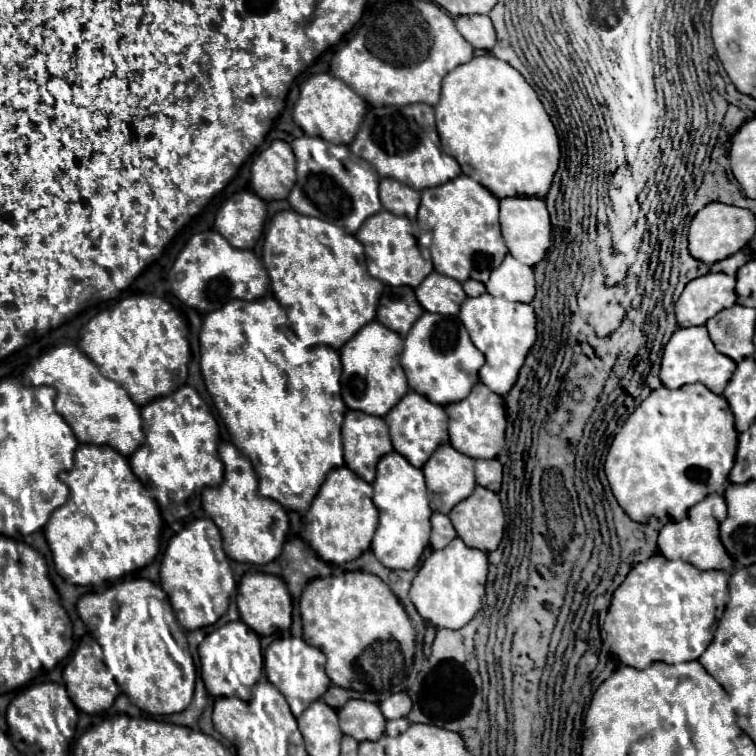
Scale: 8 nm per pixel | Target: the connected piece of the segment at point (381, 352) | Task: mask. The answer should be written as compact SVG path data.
M376 320L368 322L352 340L344 344L344 348L340 348L340 358L344 366L340 378L342 398L348 408L368 412L372 416L386 416L390 408L396 406L396 400L400 400L400 396L408 392L408 382L400 364L402 348L404 340Z

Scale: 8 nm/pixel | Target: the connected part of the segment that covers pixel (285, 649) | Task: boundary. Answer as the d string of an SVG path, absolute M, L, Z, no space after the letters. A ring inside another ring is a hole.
M290 636L274 640L264 652L264 672L268 680L284 694L294 716L300 716L304 708L308 708L308 704L320 700L328 690L330 678L324 672L324 664L326 656L318 648L306 644L301 637Z

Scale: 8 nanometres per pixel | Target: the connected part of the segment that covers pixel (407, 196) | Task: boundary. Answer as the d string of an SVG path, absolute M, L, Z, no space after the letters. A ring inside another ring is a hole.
M392 178L380 180L380 202L382 206L396 214L396 216L408 216L410 220L416 218L416 210L420 206L420 192L408 188L406 184L400 184Z

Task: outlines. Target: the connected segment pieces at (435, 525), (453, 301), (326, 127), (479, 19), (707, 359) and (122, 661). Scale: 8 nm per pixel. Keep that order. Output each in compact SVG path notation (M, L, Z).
M434 512L432 514L432 538L430 538L430 544L432 548L444 548L448 546L452 540L456 538L456 530L450 522L450 518L446 514L438 514Z
M432 272L416 288L416 298L420 300L422 308L428 312L456 316L460 310L460 304L466 298L466 292L462 290L458 280L452 280L448 276Z
M314 74L300 88L300 98L294 106L292 120L308 136L320 136L332 144L350 144L364 120L366 108L368 104L364 102L364 98L360 98L342 80L334 78L332 74Z
M458 16L456 28L474 48L492 50L496 44L496 32L488 16Z
M706 326L678 328L664 348L660 380L666 388L680 388L684 384L700 382L706 388L710 388L714 394L722 394L722 390L726 388L734 370L736 370L736 364L732 364L732 360L728 360L728 356L720 356L720 352L716 352Z
M142 578L118 581L102 594L84 594L76 608L82 622L90 630L78 646L88 642L94 648L94 656L106 664L118 686L116 698L125 694L134 706L156 716L182 712L190 704L197 669L186 643L185 632L179 626L160 582Z

